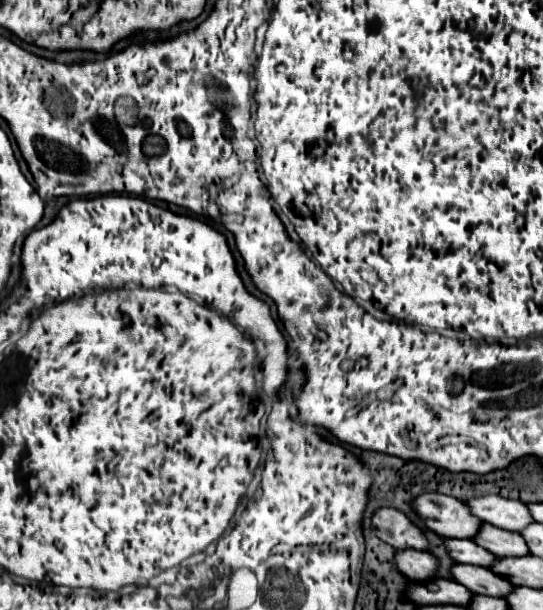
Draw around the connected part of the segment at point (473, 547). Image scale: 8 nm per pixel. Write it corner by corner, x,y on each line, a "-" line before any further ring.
446,539
446,547
452,555
454,561
458,563
470,563
470,565
478,565
478,567
492,567
496,561
496,555
492,555
490,551
486,551
484,547
476,545
474,541
460,541
460,539

